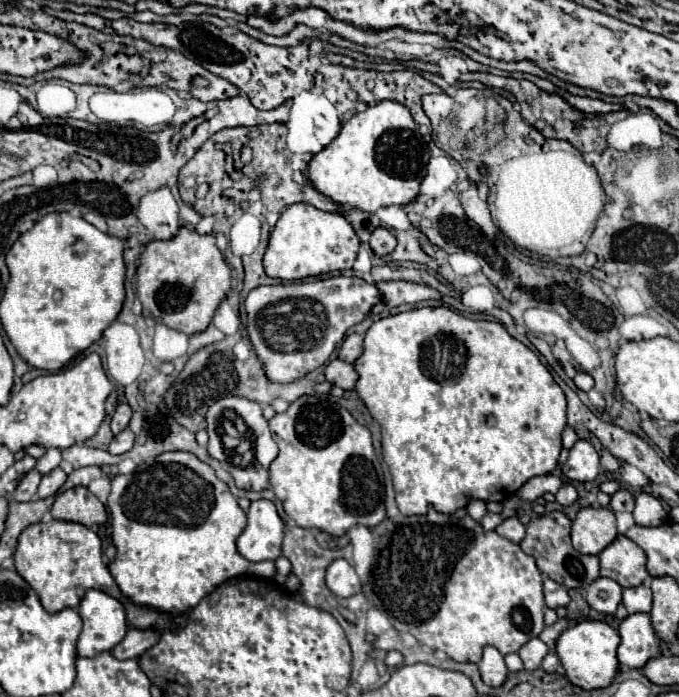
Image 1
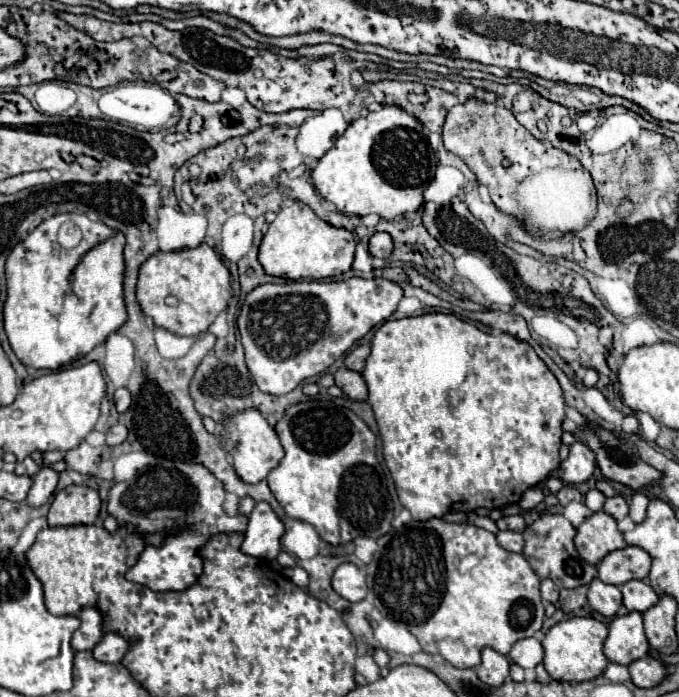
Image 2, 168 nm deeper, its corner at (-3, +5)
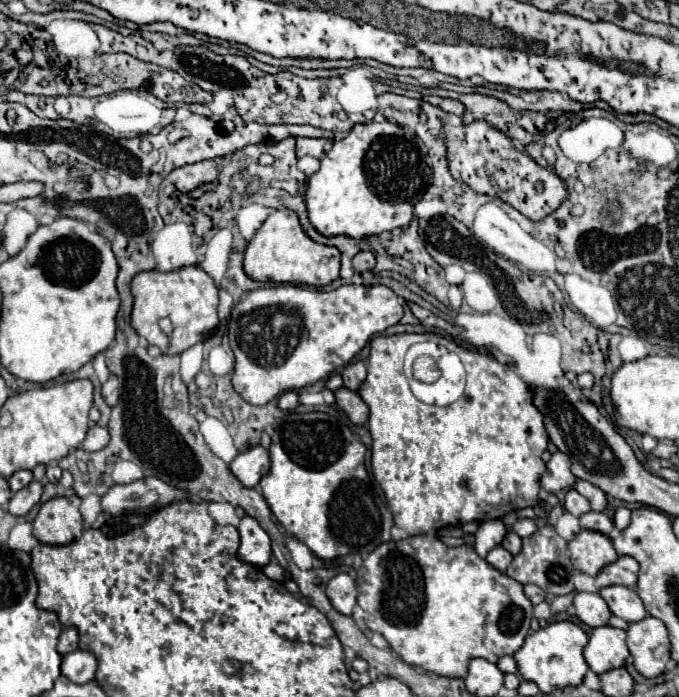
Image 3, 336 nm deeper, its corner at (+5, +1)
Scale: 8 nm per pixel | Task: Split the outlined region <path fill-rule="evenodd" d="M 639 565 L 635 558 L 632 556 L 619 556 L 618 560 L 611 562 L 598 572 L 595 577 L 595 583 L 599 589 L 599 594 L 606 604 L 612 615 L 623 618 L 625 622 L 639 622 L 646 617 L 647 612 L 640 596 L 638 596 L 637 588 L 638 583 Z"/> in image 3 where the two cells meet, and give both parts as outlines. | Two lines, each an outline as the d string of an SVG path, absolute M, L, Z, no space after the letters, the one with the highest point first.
M619 556L618 560L611 562L598 572L595 583L598 589L612 585L628 586L636 589L638 583L639 565L632 556Z
M612 585L599 589L599 594L608 604L612 615L623 618L625 622L639 622L647 615L645 606L635 589Z

